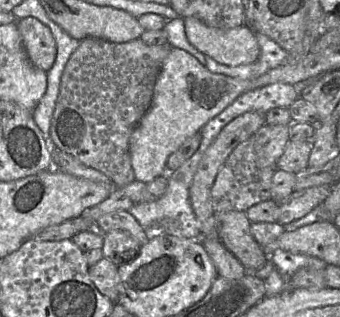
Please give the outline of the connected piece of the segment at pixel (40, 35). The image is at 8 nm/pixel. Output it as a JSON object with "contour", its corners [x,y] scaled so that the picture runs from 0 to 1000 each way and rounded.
{"contour":[[[103,54],[50,63],[65,142],[91,199],[144,224],[165,183],[165,132],[150,95]]]}

